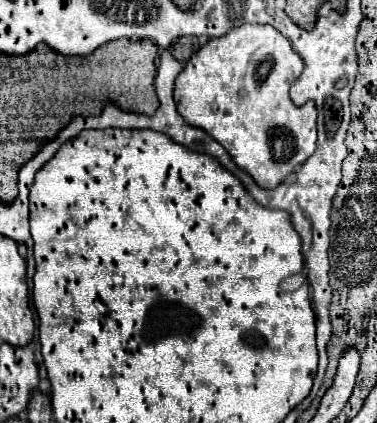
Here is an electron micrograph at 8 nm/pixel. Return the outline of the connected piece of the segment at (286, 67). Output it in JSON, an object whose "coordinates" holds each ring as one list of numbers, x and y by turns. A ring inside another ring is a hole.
{"coordinates":[[243,25,227,33,225,37,211,39,207,45,203,45,185,65,185,69,179,73,175,83,175,103,181,113,181,117,193,125,209,133,217,143,221,143,231,161,249,173,261,189,273,189,277,187,289,173,297,171,315,151,317,141,317,111,315,103,309,101,305,107,295,107,289,99,289,87,291,83,301,75,303,61,293,51,291,43,271,25],[261,63,269,63,269,75,259,81,257,79,257,67]]}

